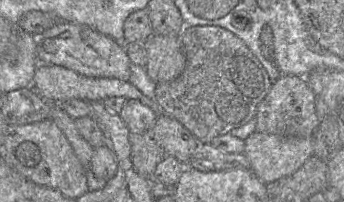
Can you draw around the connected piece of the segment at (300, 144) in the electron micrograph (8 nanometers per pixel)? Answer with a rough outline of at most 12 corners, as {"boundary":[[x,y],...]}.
{"boundary":[[255,131],[245,140],[250,168],[265,184],[314,155],[313,137]]}

